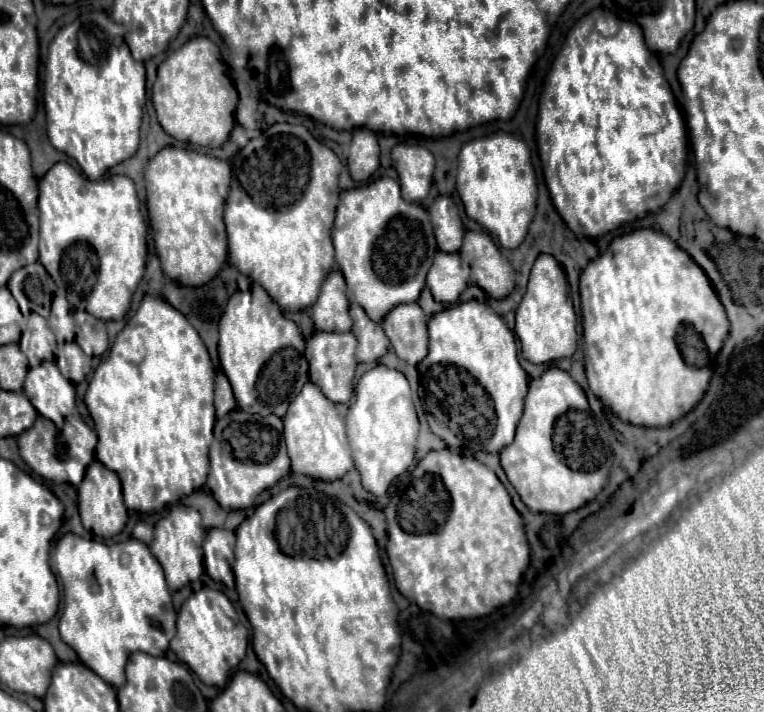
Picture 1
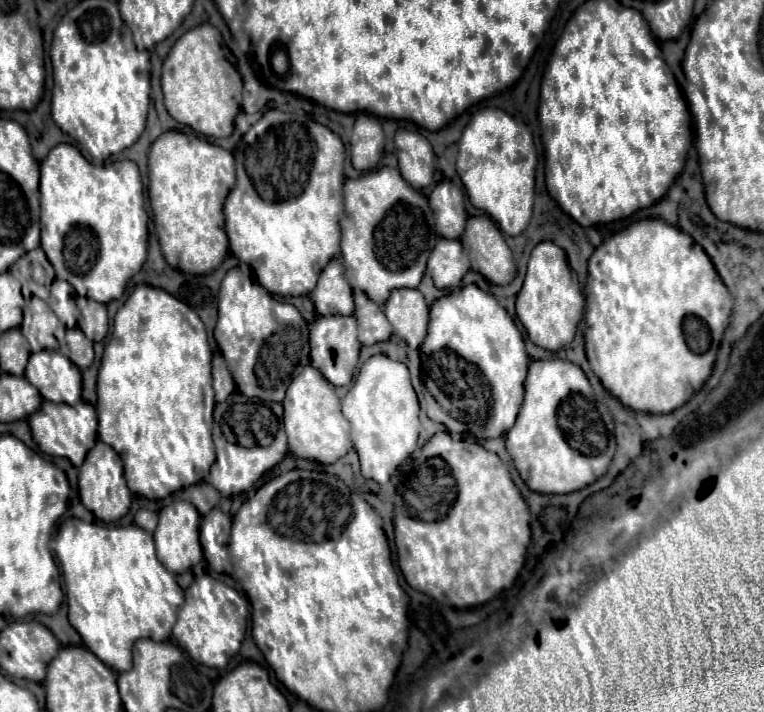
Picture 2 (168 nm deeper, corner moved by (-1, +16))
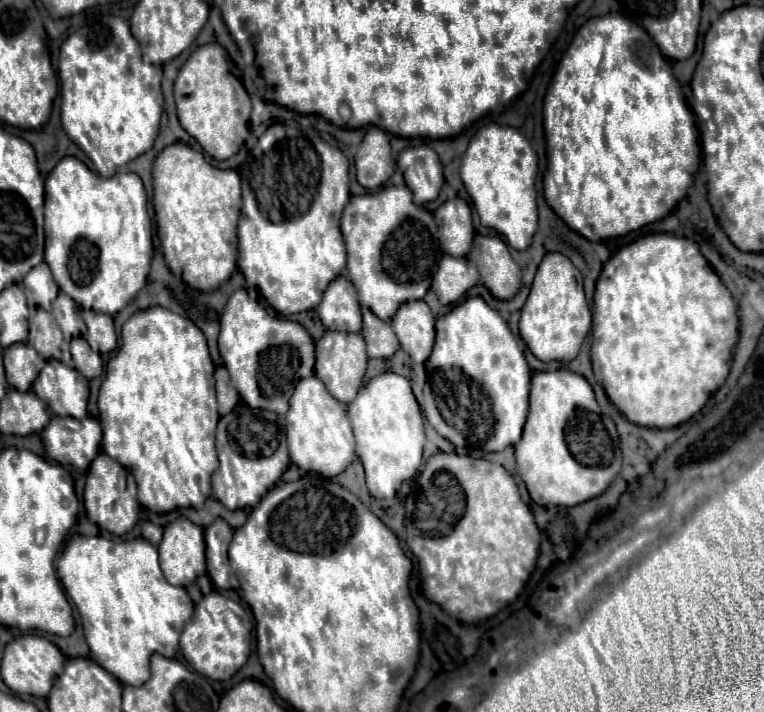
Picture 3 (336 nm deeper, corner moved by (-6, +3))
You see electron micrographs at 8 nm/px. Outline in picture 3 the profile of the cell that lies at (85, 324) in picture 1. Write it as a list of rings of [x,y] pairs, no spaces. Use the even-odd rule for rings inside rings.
[[[84,311],[84,321],[88,327],[88,343],[96,353],[108,353],[116,347],[118,339],[114,333],[114,323],[110,315]]]

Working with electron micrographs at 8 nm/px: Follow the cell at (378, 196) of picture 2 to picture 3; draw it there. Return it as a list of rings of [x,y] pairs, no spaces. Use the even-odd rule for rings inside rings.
[[[390,185],[372,195],[354,195],[344,209],[340,227],[346,239],[344,275],[354,283],[359,304],[370,307],[382,321],[390,321],[398,305],[426,295],[436,263],[442,257],[438,227],[430,211],[414,205],[406,185]]]

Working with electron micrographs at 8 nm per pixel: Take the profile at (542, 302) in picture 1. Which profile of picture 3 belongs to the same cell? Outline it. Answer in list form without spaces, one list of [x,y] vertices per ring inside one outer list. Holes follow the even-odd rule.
[[[546,253],[536,271],[528,301],[524,303],[520,317],[520,335],[528,349],[540,361],[568,363],[578,355],[591,325],[592,314],[576,267],[562,253]]]

